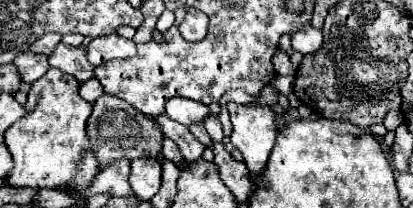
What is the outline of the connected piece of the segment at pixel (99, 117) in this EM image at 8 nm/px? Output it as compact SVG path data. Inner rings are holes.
M102 95L98 101L94 101L92 115L88 117L86 123L86 133L90 137L90 143L94 147L94 155L98 159L98 167L104 169L112 161L118 159L140 159L140 157L154 157L160 155L160 143L164 139L164 133L160 127L156 127L154 117L144 115L142 111L136 111L130 103L124 103L120 97L112 95Z

